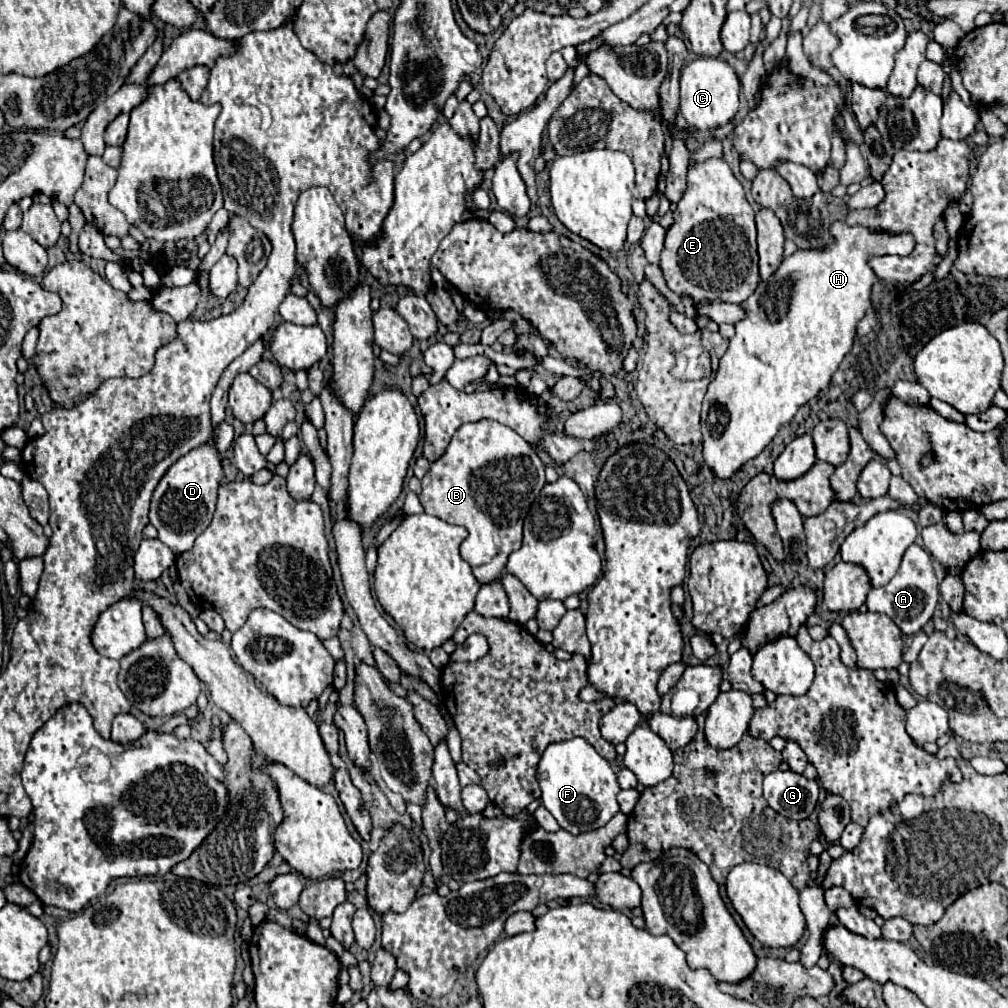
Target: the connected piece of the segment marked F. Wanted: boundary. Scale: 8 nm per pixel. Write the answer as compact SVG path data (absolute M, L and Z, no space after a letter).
M583 738L549 744L537 768L537 780L543 792L543 806L557 818L561 828L571 834L599 830L621 810L617 802L621 788L615 772L611 770L609 762L601 758L597 750Z

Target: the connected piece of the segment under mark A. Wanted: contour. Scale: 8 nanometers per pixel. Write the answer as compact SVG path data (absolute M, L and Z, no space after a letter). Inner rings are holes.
M917 544L909 546L897 574L889 580L889 584L881 588L873 588L867 596L867 608L871 612L887 614L903 634L915 634L919 632L933 616L935 606L939 600L939 580L935 576L935 568L931 562L931 556Z

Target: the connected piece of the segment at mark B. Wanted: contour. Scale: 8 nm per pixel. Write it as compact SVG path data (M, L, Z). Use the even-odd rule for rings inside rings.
M479 420L463 424L455 432L447 452L431 464L421 484L423 492L419 500L427 514L433 514L449 524L461 524L469 530L467 540L463 540L461 544L461 558L473 568L475 578L481 584L487 584L501 576L501 570L505 568L509 554L521 548L523 520L529 512L531 502L545 486L545 468L537 452L515 430L493 420Z

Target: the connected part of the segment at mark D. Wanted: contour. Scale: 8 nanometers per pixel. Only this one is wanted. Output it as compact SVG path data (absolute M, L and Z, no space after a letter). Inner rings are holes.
M209 438L209 442L183 456L183 460L177 460L157 484L151 500L149 520L157 528L159 540L175 554L191 550L195 538L207 528L207 524L211 524L217 504L217 488L221 486L223 476L225 472L215 438Z

